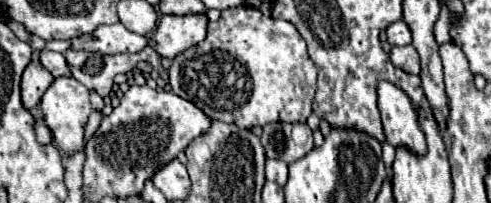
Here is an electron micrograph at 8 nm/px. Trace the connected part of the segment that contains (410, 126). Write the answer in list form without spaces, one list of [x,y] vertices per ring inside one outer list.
[[[377,83],[377,107],[383,119],[387,143],[393,147],[407,147],[415,153],[425,153],[425,135],[417,125],[417,113],[411,99],[393,83]]]

